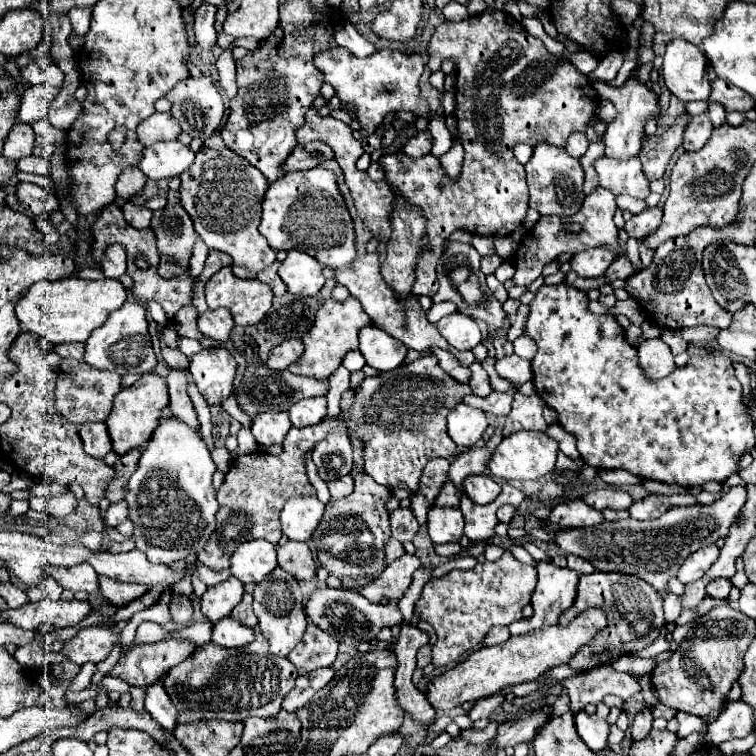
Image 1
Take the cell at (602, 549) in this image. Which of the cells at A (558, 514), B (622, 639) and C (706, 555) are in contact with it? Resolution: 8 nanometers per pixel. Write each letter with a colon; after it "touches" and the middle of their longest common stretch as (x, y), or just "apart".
A: touches (573, 526)
B: touches (631, 574)
C: touches (691, 553)

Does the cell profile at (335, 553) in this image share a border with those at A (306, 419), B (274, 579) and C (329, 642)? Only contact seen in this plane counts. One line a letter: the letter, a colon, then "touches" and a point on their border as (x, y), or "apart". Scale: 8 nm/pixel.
A: apart
B: apart
C: apart

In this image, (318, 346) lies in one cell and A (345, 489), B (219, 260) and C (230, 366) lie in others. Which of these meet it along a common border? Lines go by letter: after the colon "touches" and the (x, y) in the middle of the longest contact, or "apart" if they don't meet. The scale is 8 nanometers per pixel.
A: apart
B: apart
C: apart

